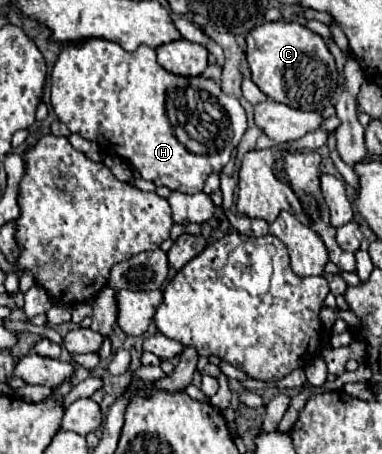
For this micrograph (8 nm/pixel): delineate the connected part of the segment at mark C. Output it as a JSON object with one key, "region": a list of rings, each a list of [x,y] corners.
{"region":[[[266,22],[246,36],[246,58],[254,84],[274,102],[300,110],[322,110],[338,88],[338,70],[324,40],[296,22]]]}

